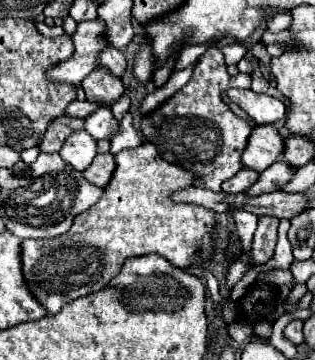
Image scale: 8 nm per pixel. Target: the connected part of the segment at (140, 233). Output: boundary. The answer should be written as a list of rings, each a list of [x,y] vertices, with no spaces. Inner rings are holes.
[[[151,142],[121,150],[115,162],[117,170],[103,198],[79,214],[69,232],[51,240],[23,240],[25,280],[49,314],[57,314],[65,304],[105,288],[127,258],[155,252],[177,268],[189,268],[199,260],[209,260],[215,252],[215,212],[171,200],[173,192],[193,186],[195,172],[169,164]]]

